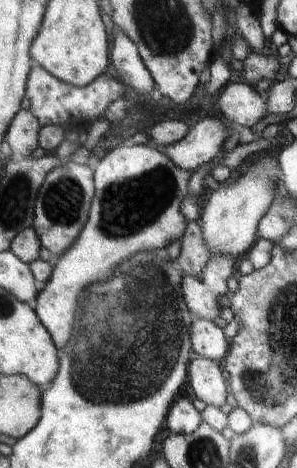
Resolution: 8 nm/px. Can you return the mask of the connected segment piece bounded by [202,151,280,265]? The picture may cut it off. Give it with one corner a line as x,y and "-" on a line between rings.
262,152
257,154
258,158
247,166
245,174
242,174
238,180
220,186
210,194
210,198
206,200
206,206
202,210
202,238
208,246
208,258
212,256
234,256
234,260
238,263
247,258
255,243
258,241
258,222
262,216
272,206
276,196
276,182
280,179
279,162
274,160
270,152

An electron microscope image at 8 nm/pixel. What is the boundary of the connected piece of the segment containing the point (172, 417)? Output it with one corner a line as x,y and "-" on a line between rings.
183,395
182,400
174,400
166,418
166,433
192,434
200,427
200,412
194,408
193,397

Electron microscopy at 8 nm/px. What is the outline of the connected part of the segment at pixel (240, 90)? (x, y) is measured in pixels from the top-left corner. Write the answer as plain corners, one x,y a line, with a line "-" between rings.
228,81
220,94
218,106
228,120
248,128
253,128
269,114
266,100
256,92
255,86
247,83

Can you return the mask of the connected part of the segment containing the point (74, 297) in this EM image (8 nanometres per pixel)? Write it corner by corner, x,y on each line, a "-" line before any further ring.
128,142
104,154
94,167
94,180
97,181
98,188
93,208
90,208
90,218
73,247
55,259
47,285
40,290
36,300
36,313
52,334
58,354
64,350
70,336
74,336
78,296
92,284
106,282
106,276
112,276
112,270
124,258
132,258
138,252
166,249
174,240
182,240
187,223
186,218
182,216
182,200
186,200
190,176
194,171
178,168
162,150
150,144
136,145

